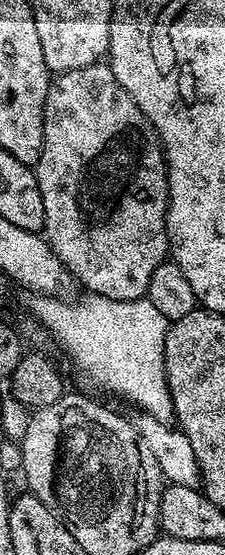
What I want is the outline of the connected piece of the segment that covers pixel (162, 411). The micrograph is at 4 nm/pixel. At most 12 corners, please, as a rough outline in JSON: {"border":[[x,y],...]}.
{"border":[[40,294],[29,308],[105,392],[174,419],[147,298]]}

